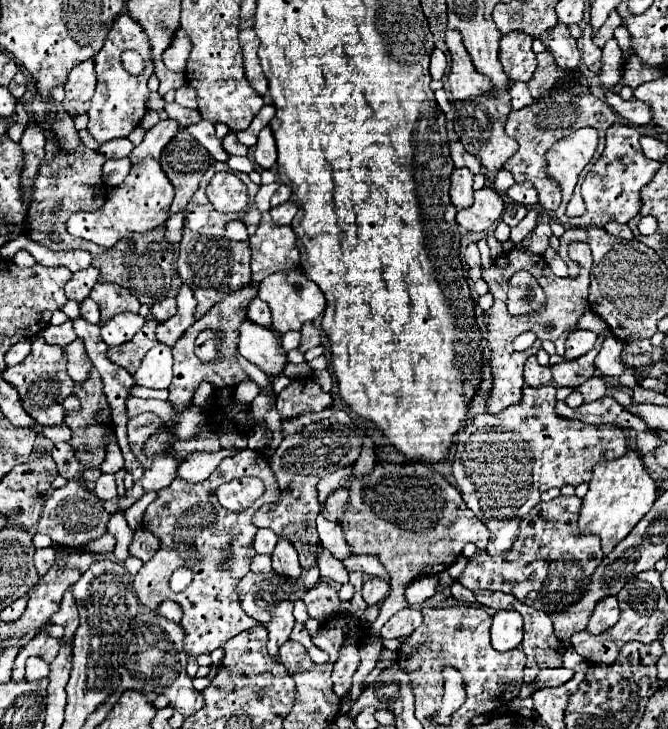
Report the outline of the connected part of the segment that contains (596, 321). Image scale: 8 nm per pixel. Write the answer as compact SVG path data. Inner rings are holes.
M589 310L580 318L575 329L591 330L598 335L607 330L608 326L600 316Z

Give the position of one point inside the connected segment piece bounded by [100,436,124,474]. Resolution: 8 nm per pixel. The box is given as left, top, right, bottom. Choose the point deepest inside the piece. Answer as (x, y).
(113, 462)

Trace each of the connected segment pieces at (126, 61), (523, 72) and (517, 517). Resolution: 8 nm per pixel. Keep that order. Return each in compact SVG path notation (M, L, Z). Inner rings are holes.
M124 52L122 54L122 64L130 74L140 74L142 72L142 56L138 52Z
M522 32L504 34L500 40L500 62L510 82L528 82L536 70L532 36L526 36Z
M524 386L522 402L506 408L500 414L478 414L472 418L462 432L458 432L456 454L452 474L456 478L458 490L466 502L466 506L488 526L490 542L486 552L490 556L502 556L508 552L518 538L520 522L524 516L532 512L534 506L540 504L542 492L552 486L589 483L592 468L598 462L618 460L626 454L626 436L618 426L590 426L580 420L566 420L554 414L554 392L556 386Z

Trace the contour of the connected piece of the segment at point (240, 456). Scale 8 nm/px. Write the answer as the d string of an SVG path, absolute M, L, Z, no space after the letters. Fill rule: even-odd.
M242 450L232 458L224 458L214 470L214 474L204 482L188 484L176 478L170 486L158 492L158 498L144 512L144 528L160 540L160 548L156 550L154 558L148 560L134 576L134 592L138 600L150 610L156 610L162 604L162 600L174 600L182 606L184 616L180 624L186 632L184 650L188 656L210 654L238 632L260 624L246 616L246 612L242 612L242 606L236 596L238 578L250 572L250 562L256 554L252 548L256 536L252 514L256 512L258 504L234 514L222 508L214 494L216 488L226 480L242 476L260 478L266 484L266 492L262 498L278 500L278 484L274 480L268 460L254 450ZM180 566L190 568L194 572L194 580L184 592L176 594L170 590L168 582L172 572Z

